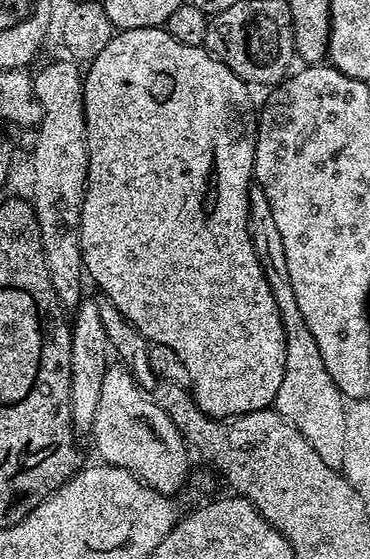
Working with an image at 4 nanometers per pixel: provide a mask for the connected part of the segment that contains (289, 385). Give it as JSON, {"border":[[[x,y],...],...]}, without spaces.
{"border":[[[263,205],[252,206],[249,226],[256,257],[268,279],[284,329],[284,377],[275,397],[274,410],[278,411],[281,418],[290,419],[294,423],[305,441],[317,449],[317,457],[321,457],[325,465],[338,468],[340,456],[343,455],[343,415],[339,395],[335,394],[335,387],[330,383],[331,377],[325,369],[325,361],[321,361],[321,349],[317,349],[317,341],[313,341],[313,333],[309,333],[305,317],[301,317],[297,293],[293,293],[293,281],[289,281],[289,265],[285,265],[285,245],[281,245],[281,233],[277,233],[277,225]]]}

